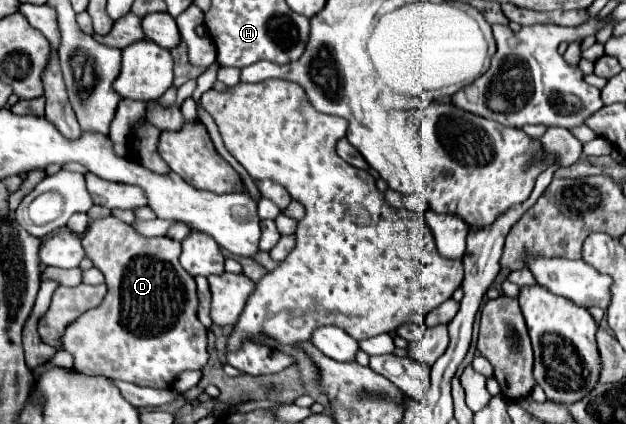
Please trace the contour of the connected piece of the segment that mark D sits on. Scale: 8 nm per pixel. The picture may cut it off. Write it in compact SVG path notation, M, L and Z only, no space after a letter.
M104 216L88 224L86 232L82 234L82 246L88 250L88 258L94 260L94 266L104 272L108 294L98 308L88 310L74 320L60 338L62 350L74 356L74 366L88 374L104 374L114 380L150 388L172 388L174 380L184 370L202 370L202 366L208 362L208 336L206 328L196 316L196 282L190 274L186 274L186 270L182 270L178 262L180 242L168 236L142 236L134 230L134 226L124 224L116 216Z

